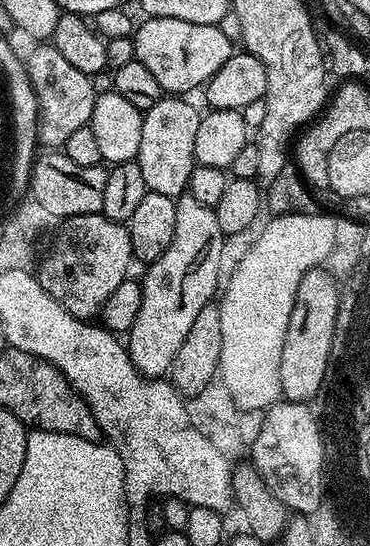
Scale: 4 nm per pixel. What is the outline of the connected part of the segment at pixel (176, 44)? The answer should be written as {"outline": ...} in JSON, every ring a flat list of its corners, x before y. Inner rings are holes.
{"outline":[[146,17,137,24,132,36,134,41,134,58,140,60,147,69,152,72,152,77,160,81,163,92,166,93,186,93,182,91,194,91,209,83,211,77,228,61,232,54,231,36,222,32,218,25,196,25,192,21,180,21,176,17,156,17,155,19]]}

